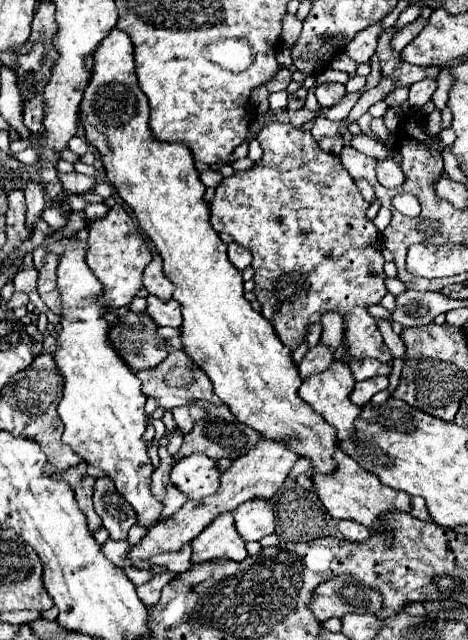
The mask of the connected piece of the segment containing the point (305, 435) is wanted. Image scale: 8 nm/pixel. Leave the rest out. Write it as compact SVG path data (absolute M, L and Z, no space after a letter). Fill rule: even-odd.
M113 29L99 43L93 59L93 75L81 99L81 125L85 129L87 141L95 145L101 153L109 183L133 209L139 227L147 233L147 237L153 241L155 249L163 259L163 273L177 287L173 299L179 301L183 307L181 339L185 345L185 353L207 373L213 383L213 393L231 409L231 413L241 423L253 427L269 439L285 439L287 445L297 451L297 455L311 459L313 471L333 471L333 453L337 445L335 429L329 427L321 419L321 415L311 411L311 407L299 399L297 389L301 387L301 379L291 359L291 349L279 343L273 325L261 313L257 313L243 297L241 271L229 263L227 245L219 239L219 235L209 223L209 207L203 201L205 185L199 181L199 175L193 167L193 155L183 143L159 143L151 135L147 123L149 105L137 85L133 43L129 41L129 35L125 31Z

